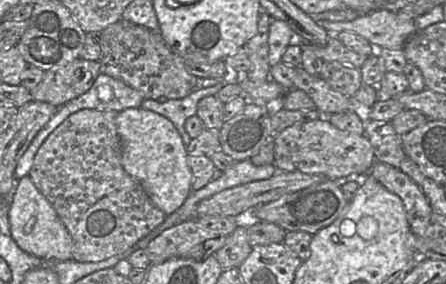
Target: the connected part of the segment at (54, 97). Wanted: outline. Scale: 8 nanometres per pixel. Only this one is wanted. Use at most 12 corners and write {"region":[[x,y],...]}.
{"region":[[99,61],[46,70],[31,101],[61,107],[86,93]]}

